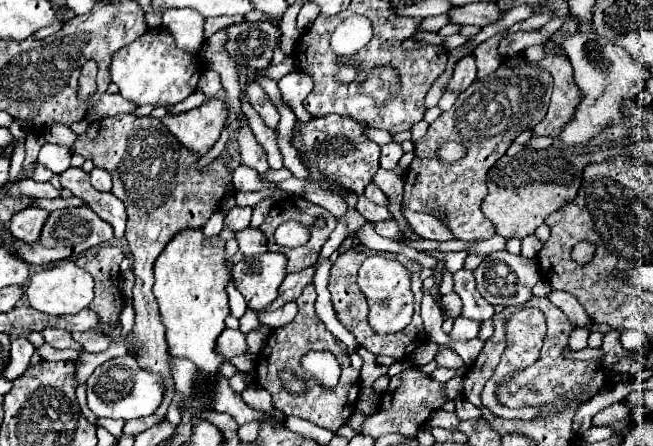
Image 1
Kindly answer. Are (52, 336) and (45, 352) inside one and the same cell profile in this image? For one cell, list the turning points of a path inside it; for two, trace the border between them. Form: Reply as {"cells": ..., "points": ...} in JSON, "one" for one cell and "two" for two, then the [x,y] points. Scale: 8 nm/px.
{"cells":"two","points":[[46,343],[57,349],[74,349],[77,351],[83,351]]}

